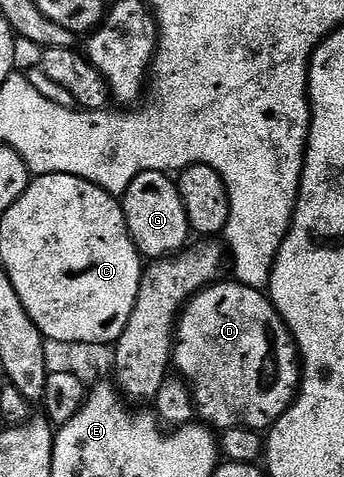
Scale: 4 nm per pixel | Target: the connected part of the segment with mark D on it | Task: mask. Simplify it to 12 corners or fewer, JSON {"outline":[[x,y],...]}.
{"outline":[[237,281],[176,320],[172,363],[203,424],[266,429],[300,356]]}

